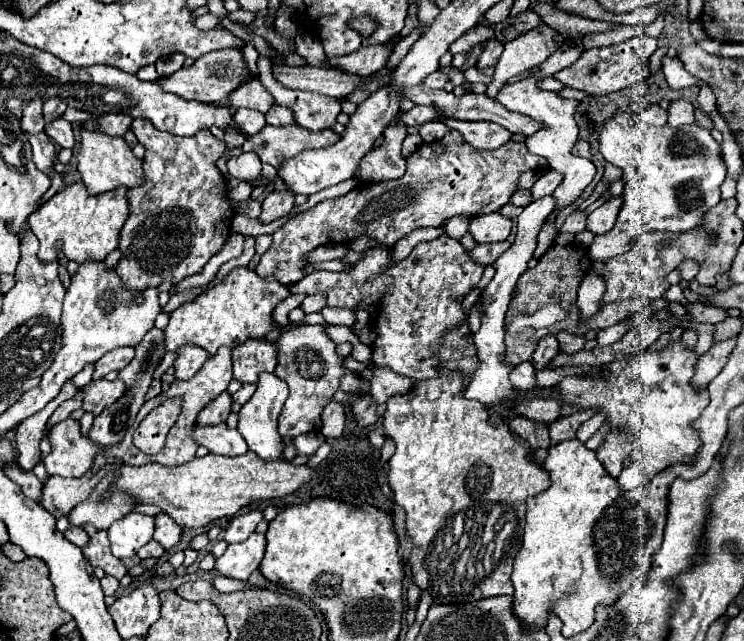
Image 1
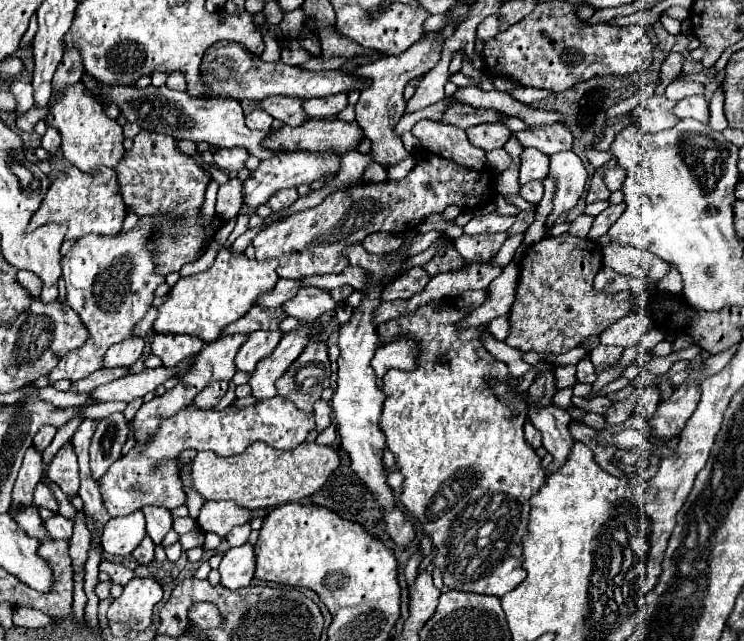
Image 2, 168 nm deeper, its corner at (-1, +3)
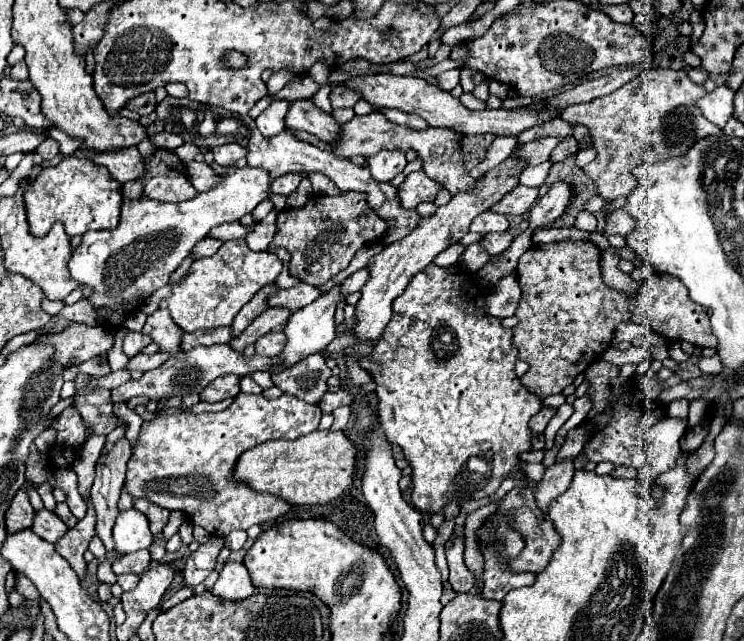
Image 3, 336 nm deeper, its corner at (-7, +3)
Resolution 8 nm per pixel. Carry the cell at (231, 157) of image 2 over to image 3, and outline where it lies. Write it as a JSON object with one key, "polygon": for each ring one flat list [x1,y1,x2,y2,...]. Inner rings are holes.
{"polygon":[[227,143,227,145,213,147,213,155,219,165,227,165,227,163,233,163,233,161,245,157,247,149,243,149,239,143]]}

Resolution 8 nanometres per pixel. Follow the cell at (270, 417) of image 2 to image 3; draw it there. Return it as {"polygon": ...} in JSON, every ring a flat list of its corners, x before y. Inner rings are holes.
{"polygon":[[239,393,231,407,227,407,221,413,201,413,195,415,191,411,185,411,181,415,161,415,153,421,145,421,141,427,139,443,133,449,133,455,127,463,127,489,129,493,137,497,147,497,149,501,157,503,159,507,165,507,169,511,177,509,183,511,193,525,203,527,211,535,227,537,227,533,235,529,247,531,251,525,261,525,267,521,273,521,277,517,283,517,287,513,295,513,299,507,285,503,283,499,275,495,255,493,247,483,233,481,233,467,243,451,249,447,255,447,259,443,265,443,269,439,297,439,317,429,321,419,319,405,311,405,307,401,299,401,291,395,281,395,279,399,265,399,263,395,247,395]]}

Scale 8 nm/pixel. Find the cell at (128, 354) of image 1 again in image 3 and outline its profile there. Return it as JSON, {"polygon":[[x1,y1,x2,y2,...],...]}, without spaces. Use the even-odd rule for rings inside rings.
{"polygon":[[129,331,123,339,123,351,127,357,135,357,143,347,147,347,151,343,151,337,147,337,141,331]]}

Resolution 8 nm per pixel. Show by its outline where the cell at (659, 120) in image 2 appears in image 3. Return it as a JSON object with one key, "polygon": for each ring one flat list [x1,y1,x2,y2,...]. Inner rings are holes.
{"polygon":[[653,67,607,97,569,105,561,113,561,119,573,125,585,125,593,135,597,157,583,167,583,171,595,181,597,193,607,201,629,197,637,185,633,169,649,163,647,151,655,151,655,161,661,161,687,153,687,149,703,137,723,135,723,131,711,125,697,109,697,99,705,93,703,85,693,83,685,71]]}

